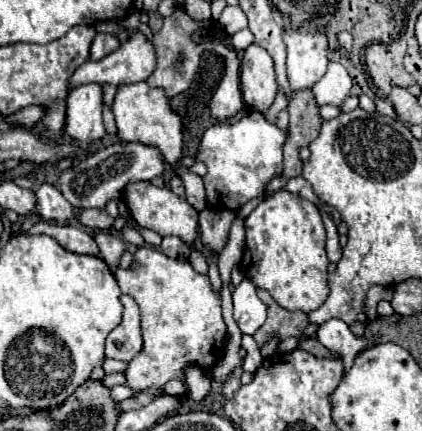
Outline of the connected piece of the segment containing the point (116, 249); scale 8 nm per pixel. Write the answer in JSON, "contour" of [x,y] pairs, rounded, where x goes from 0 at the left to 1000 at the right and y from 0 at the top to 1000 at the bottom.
{"contour":[[[223,541],[223,555],[237,573],[237,601],[265,624],[275,629],[284,615],[284,596],[294,592],[294,582],[303,578],[299,564],[275,550],[275,545],[251,545],[251,541]]]}

